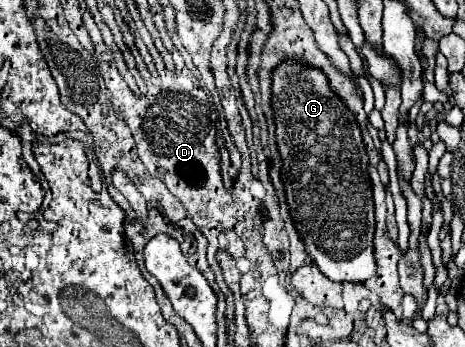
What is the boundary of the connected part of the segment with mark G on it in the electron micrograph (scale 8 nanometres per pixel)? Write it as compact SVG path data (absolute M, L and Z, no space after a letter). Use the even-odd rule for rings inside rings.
M285 59L273 69L271 99L271 109L275 113L275 139L283 161L281 181L285 187L293 225L305 243L305 251L319 267L319 271L331 281L365 283L375 275L377 269L373 257L375 205L369 177L369 157L355 115L331 89L327 75L321 69L297 59Z

